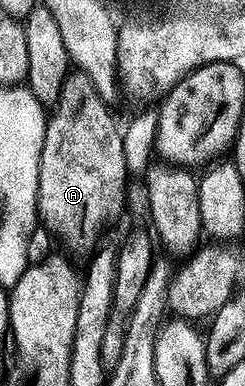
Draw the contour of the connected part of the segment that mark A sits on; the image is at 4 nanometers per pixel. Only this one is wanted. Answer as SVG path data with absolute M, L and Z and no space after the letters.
M78 70L67 75L59 101L47 121L39 163L37 206L42 227L46 228L58 243L60 240L69 251L85 256L84 258L90 257L100 247L99 239L102 238L103 231L122 212L124 215L127 208L129 177L125 166L123 133L120 125L115 125L115 120L107 107L108 101L103 100L101 94L97 94L93 82L89 82L87 75Z

